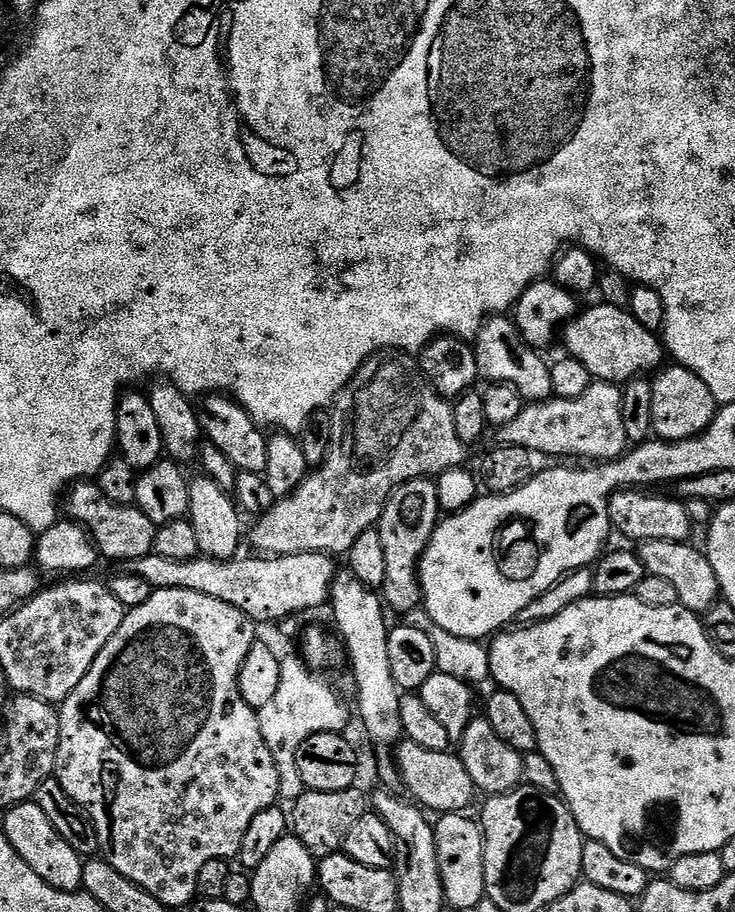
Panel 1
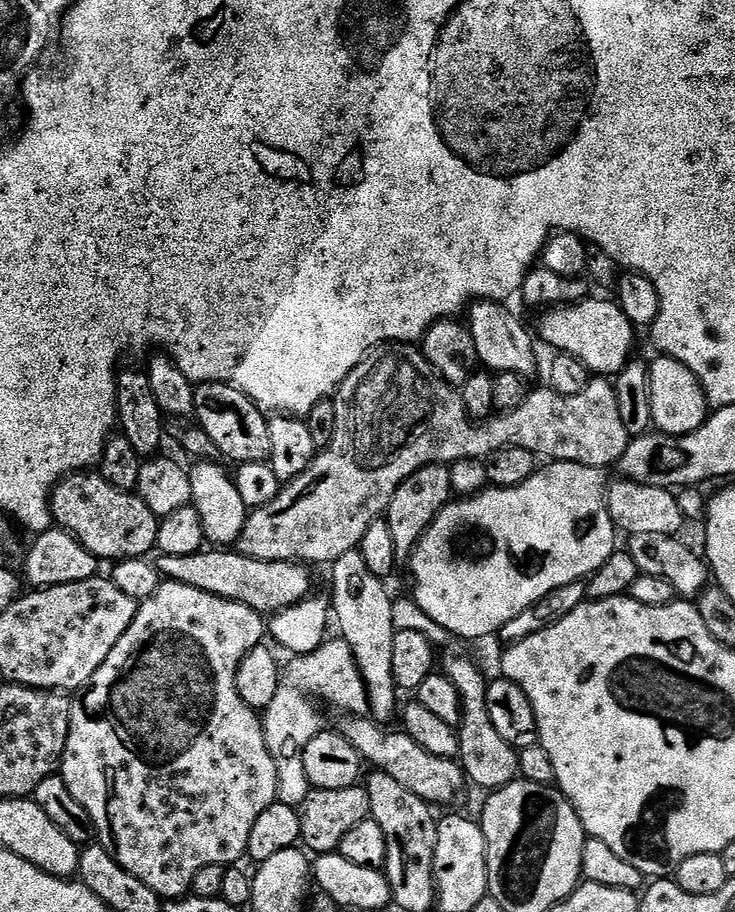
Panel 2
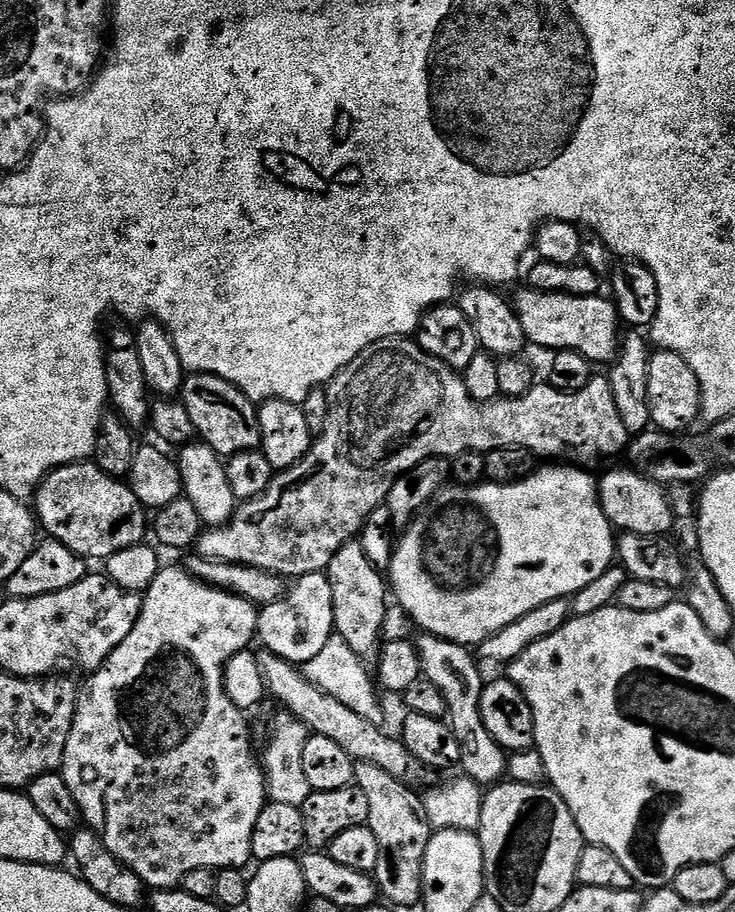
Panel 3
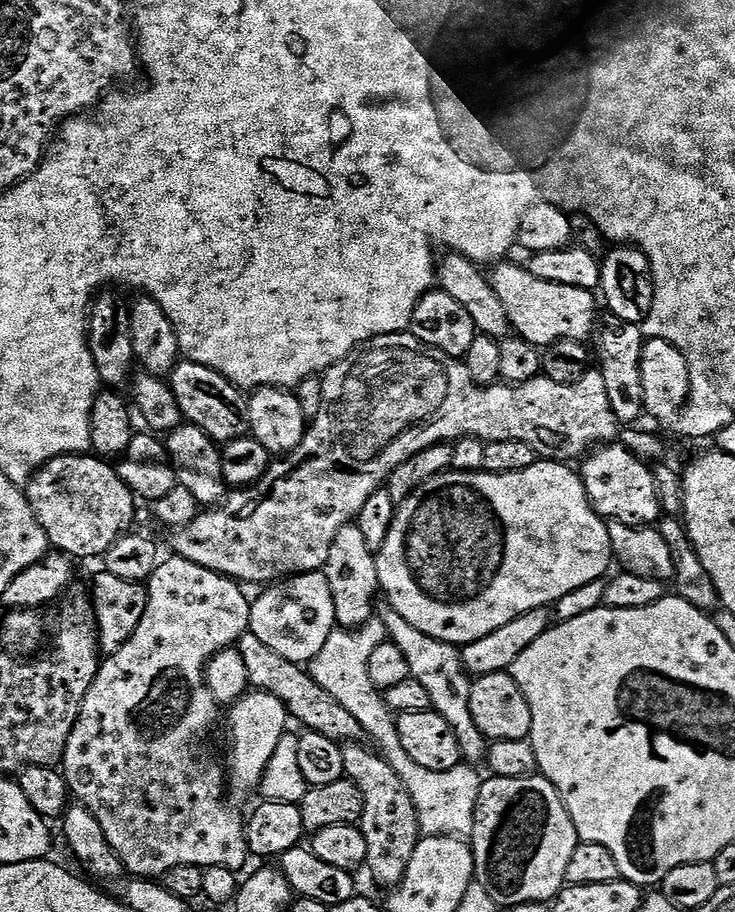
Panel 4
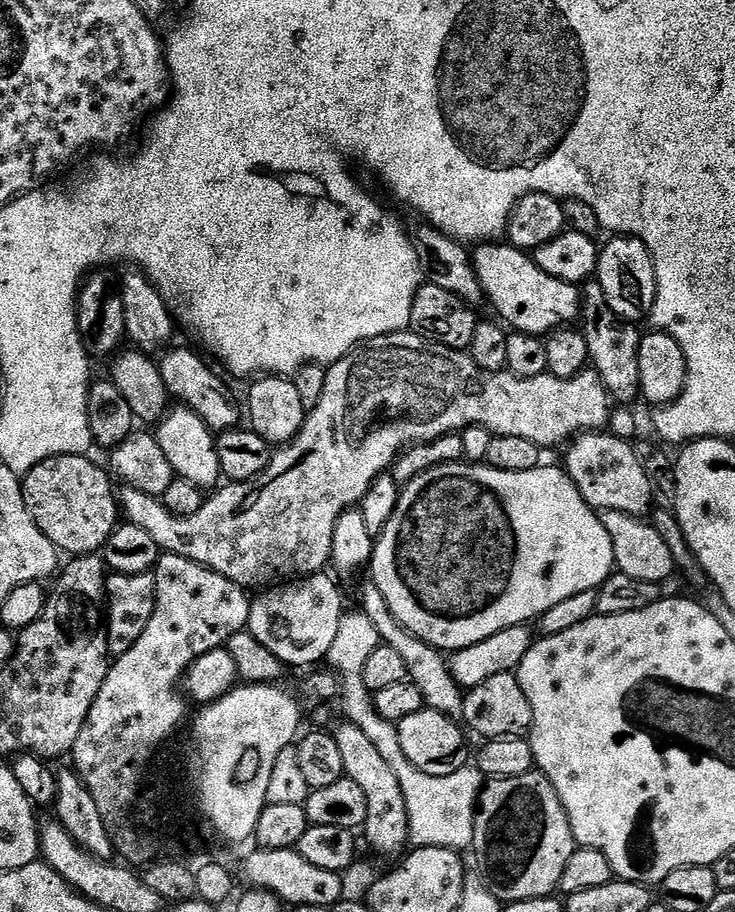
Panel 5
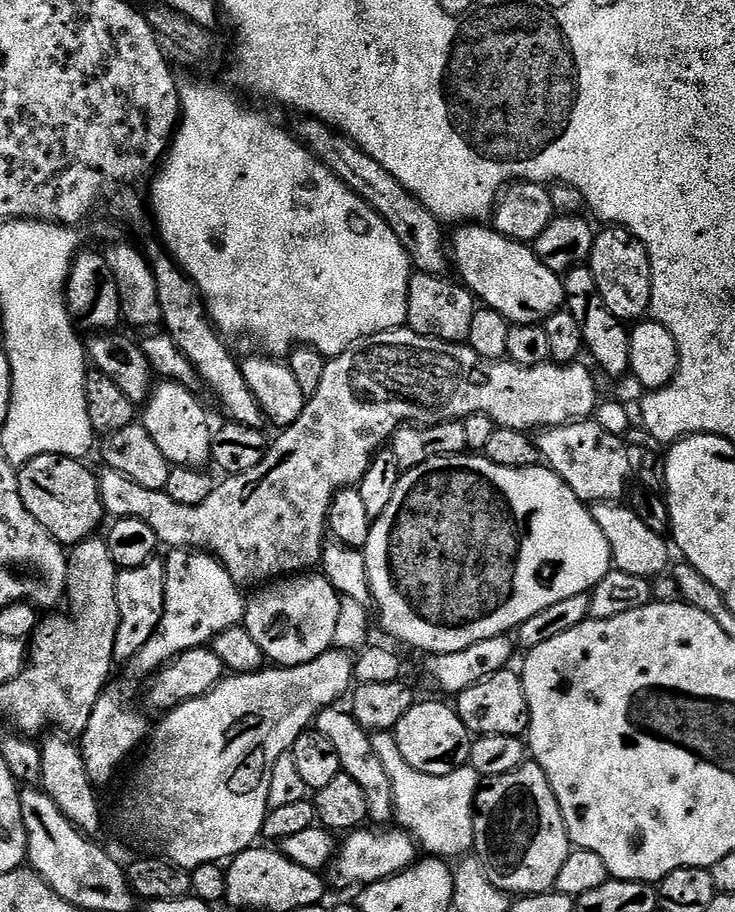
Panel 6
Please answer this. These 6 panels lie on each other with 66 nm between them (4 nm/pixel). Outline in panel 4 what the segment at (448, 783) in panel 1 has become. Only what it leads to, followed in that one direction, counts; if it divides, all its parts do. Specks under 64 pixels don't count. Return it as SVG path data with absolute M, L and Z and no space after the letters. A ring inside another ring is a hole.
M250 630L238 641L238 647L242 659L246 661L249 685L255 691L265 692L281 700L295 723L297 720L298 723L305 724L303 727L307 731L317 732L322 734L322 738L337 742L360 742L365 739L364 727L358 718L354 718L354 714L350 714L350 710L342 706L338 698L326 694L326 690L314 682L311 671L305 665L290 662L290 658L282 658L282 654L270 650L270 646L266 646L266 642L260 641Z

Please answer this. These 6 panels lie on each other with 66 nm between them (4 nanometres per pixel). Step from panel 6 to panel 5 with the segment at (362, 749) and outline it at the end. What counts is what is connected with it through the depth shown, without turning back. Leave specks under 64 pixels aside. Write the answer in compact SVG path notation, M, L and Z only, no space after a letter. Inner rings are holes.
M350 722L343 723L334 728L332 737L334 742L338 742L338 750L342 753L345 777L356 783L366 797L366 822L362 829L362 836L368 839L368 844L374 851L381 852L384 856L403 857L410 841L406 798L402 798L402 786L398 782L398 774L390 770L386 758L382 758L381 752L374 747L374 742L370 742L366 730Z

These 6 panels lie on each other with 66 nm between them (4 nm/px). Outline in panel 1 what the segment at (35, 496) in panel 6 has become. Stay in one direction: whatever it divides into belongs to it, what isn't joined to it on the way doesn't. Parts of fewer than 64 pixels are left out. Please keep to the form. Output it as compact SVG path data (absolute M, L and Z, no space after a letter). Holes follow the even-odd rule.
M77 482L71 485L66 492L66 512L76 523L88 529L105 561L123 562L153 555L157 525L152 524L138 507L110 502L102 494L99 483Z

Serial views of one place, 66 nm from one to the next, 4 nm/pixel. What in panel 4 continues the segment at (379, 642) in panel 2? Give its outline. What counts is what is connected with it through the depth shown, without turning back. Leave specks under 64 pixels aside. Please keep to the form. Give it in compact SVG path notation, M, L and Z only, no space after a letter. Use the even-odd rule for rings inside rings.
M350 523L338 532L334 546L330 546L330 558L322 570L326 574L326 582L330 582L330 594L334 598L334 614L339 627L359 630L367 620L373 619L380 592L380 579L376 553L370 550L370 546L366 546L366 537L359 523Z

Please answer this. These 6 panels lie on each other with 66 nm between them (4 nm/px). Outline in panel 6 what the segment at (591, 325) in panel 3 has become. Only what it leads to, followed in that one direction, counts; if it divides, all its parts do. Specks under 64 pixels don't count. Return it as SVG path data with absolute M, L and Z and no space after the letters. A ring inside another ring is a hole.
M468 222L455 229L456 237L450 240L450 256L454 261L454 268L460 271L459 279L465 288L469 288L472 295L483 307L498 310L502 318L513 324L539 324L547 316L561 311L565 307L564 282L555 272L550 270L536 257L535 251L527 243L512 240L496 231L495 227L485 226L480 222Z

